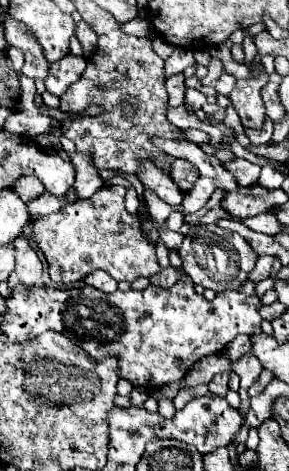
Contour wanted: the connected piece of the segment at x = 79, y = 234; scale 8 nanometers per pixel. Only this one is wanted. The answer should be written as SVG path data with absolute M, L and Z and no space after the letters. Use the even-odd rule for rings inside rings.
M103 185L91 199L65 205L61 211L31 223L31 239L43 251L53 283L73 287L95 269L107 271L117 281L133 283L161 269L155 247L143 241L143 233L139 233L141 221L125 209L125 193L121 185Z

